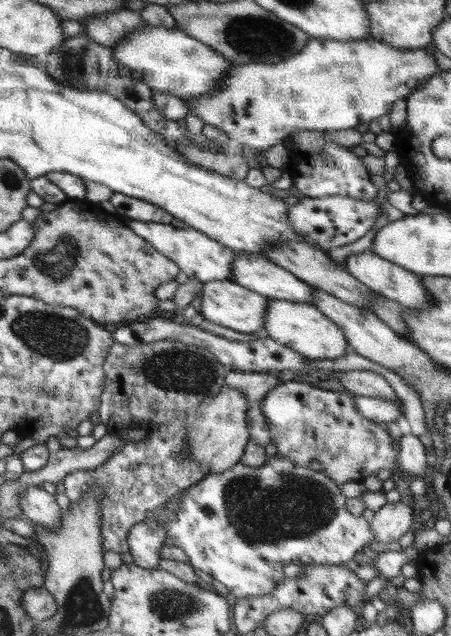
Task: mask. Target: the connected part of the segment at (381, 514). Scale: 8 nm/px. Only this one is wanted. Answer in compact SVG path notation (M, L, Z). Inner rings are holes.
M401 501L387 503L375 512L369 527L376 541L391 543L391 541L398 541L399 537L407 533L414 517L411 506L404 505Z

